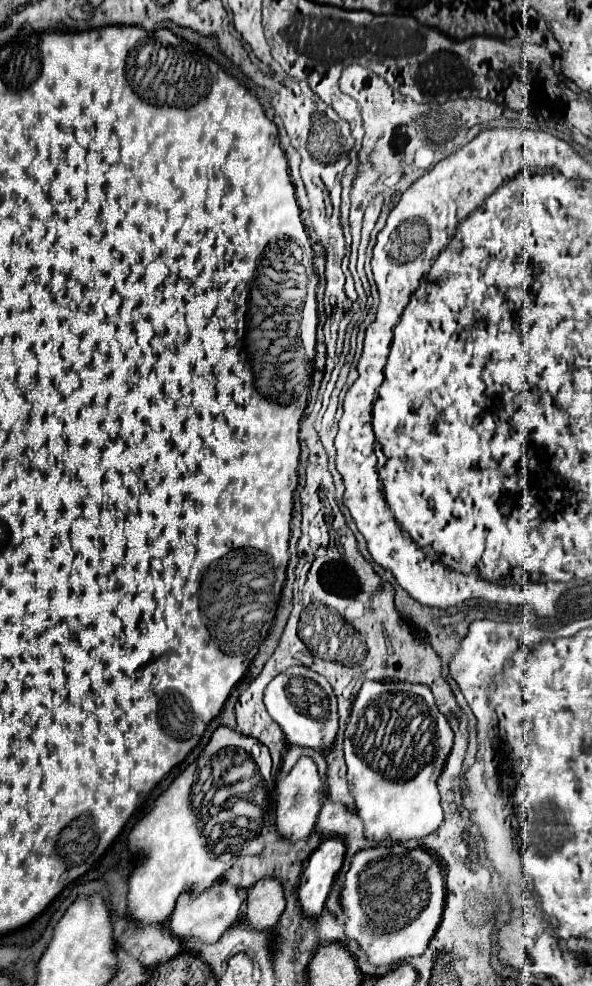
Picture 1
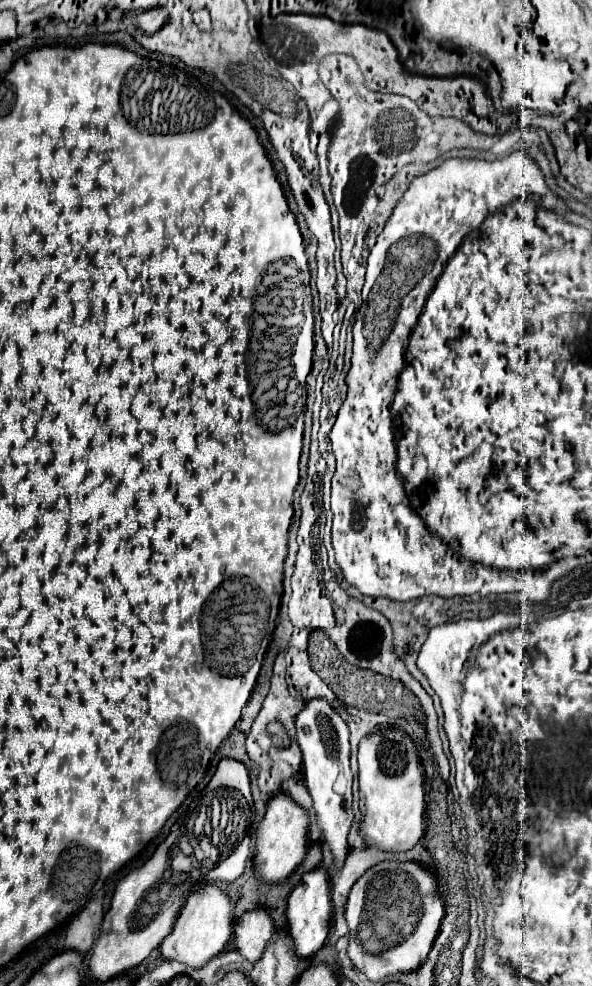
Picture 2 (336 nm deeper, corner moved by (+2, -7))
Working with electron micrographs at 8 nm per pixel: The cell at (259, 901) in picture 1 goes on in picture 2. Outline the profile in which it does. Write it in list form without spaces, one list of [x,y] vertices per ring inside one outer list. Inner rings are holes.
[[[253,908],[243,912],[241,918],[237,918],[233,940],[237,950],[249,962],[257,962],[265,952],[265,946],[271,940],[273,932],[275,932],[275,926],[271,916],[263,908]]]

